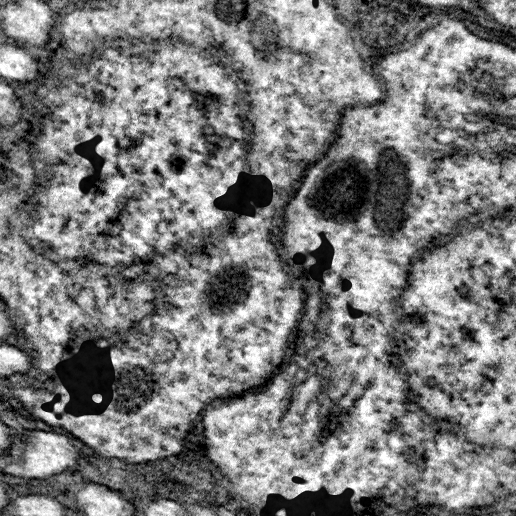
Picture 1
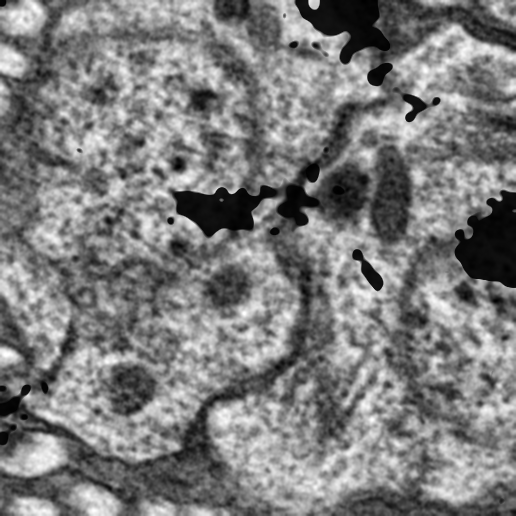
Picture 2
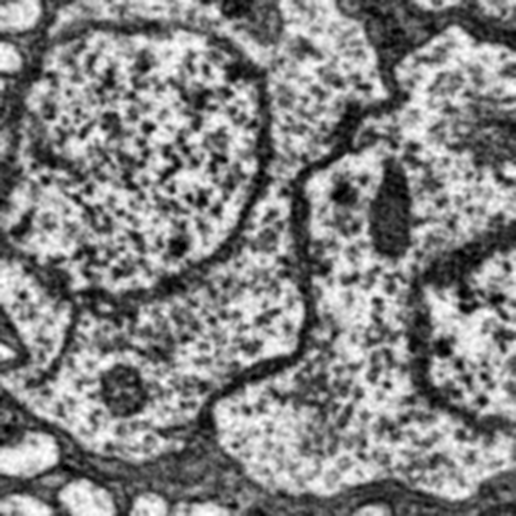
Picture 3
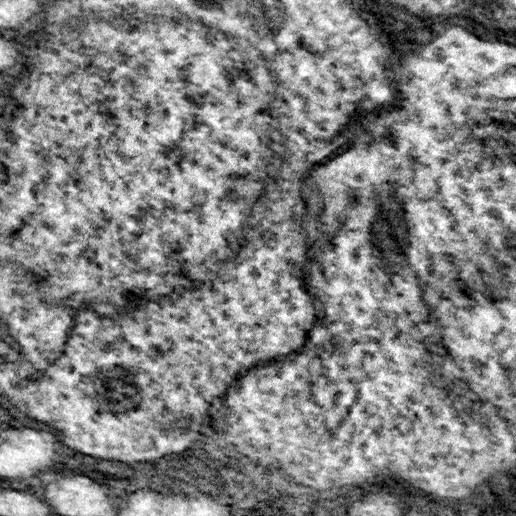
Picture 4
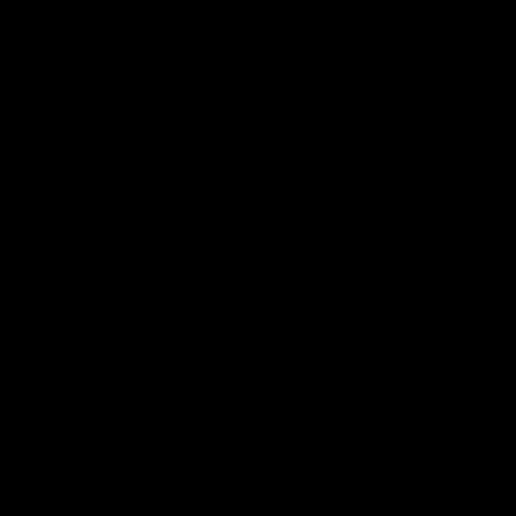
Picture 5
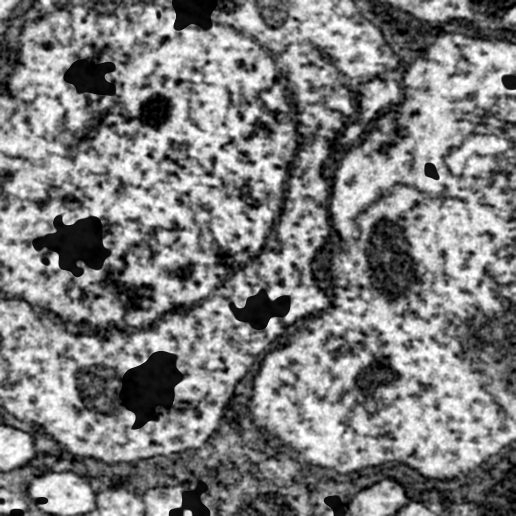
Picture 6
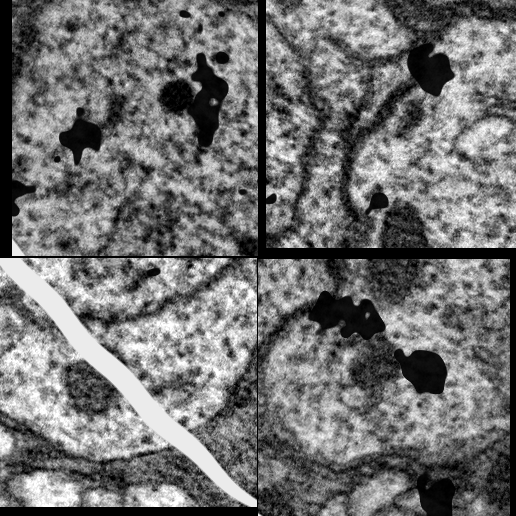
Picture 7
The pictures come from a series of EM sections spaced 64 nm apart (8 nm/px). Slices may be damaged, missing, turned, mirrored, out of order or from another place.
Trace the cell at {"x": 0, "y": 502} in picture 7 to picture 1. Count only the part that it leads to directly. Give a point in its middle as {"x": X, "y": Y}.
{"x": 46, "y": 511}

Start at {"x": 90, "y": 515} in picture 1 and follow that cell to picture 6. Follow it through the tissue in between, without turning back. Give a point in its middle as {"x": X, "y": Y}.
{"x": 64, "y": 495}

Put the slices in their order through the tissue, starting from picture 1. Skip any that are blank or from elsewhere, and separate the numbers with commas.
1, 2, 3, 4, 6, 7

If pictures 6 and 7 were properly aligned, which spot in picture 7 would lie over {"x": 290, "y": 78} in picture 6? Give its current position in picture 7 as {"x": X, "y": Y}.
{"x": 301, "y": 63}

